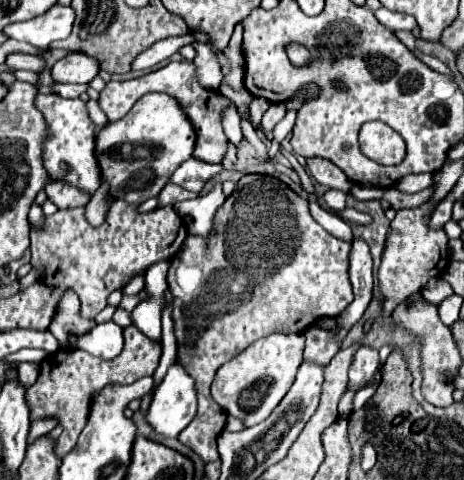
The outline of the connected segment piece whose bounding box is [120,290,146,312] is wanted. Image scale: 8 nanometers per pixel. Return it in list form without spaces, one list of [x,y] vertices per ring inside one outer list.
[[[140,290],[140,294],[136,294],[136,296],[124,296],[120,302],[120,308],[132,312],[134,306],[138,306],[142,300],[146,300],[146,290]]]

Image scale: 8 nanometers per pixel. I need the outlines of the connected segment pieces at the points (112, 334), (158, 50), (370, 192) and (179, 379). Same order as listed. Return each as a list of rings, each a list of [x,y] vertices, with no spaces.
[[[110,320],[94,326],[82,336],[70,334],[70,344],[98,358],[116,358],[122,352],[122,328]]]
[[[190,33],[184,36],[174,36],[174,38],[164,38],[160,42],[156,42],[154,46],[150,46],[148,50],[144,50],[134,62],[132,62],[132,70],[144,70],[150,68],[166,58],[170,58],[172,54],[176,54],[182,46],[188,46],[194,42],[194,36]]]
[[[352,186],[350,188],[350,196],[354,196],[356,200],[380,200],[384,194],[384,188],[378,186]]]
[[[174,362],[162,384],[156,388],[146,418],[156,432],[174,438],[192,422],[196,408],[198,398],[194,378],[180,362]]]

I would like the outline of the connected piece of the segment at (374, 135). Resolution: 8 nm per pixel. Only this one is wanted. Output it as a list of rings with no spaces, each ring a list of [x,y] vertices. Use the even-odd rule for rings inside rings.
[[[366,122],[360,130],[360,146],[368,158],[382,164],[398,164],[404,158],[404,142],[384,122]]]

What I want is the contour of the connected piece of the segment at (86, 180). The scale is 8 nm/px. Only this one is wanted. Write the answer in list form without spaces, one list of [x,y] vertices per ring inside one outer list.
[[[38,94],[36,106],[44,114],[50,134],[44,146],[44,166],[50,180],[62,178],[74,182],[74,186],[82,186],[88,194],[94,194],[102,184],[102,170],[96,160],[96,126],[88,116],[86,104],[80,98],[68,100],[58,94]]]

